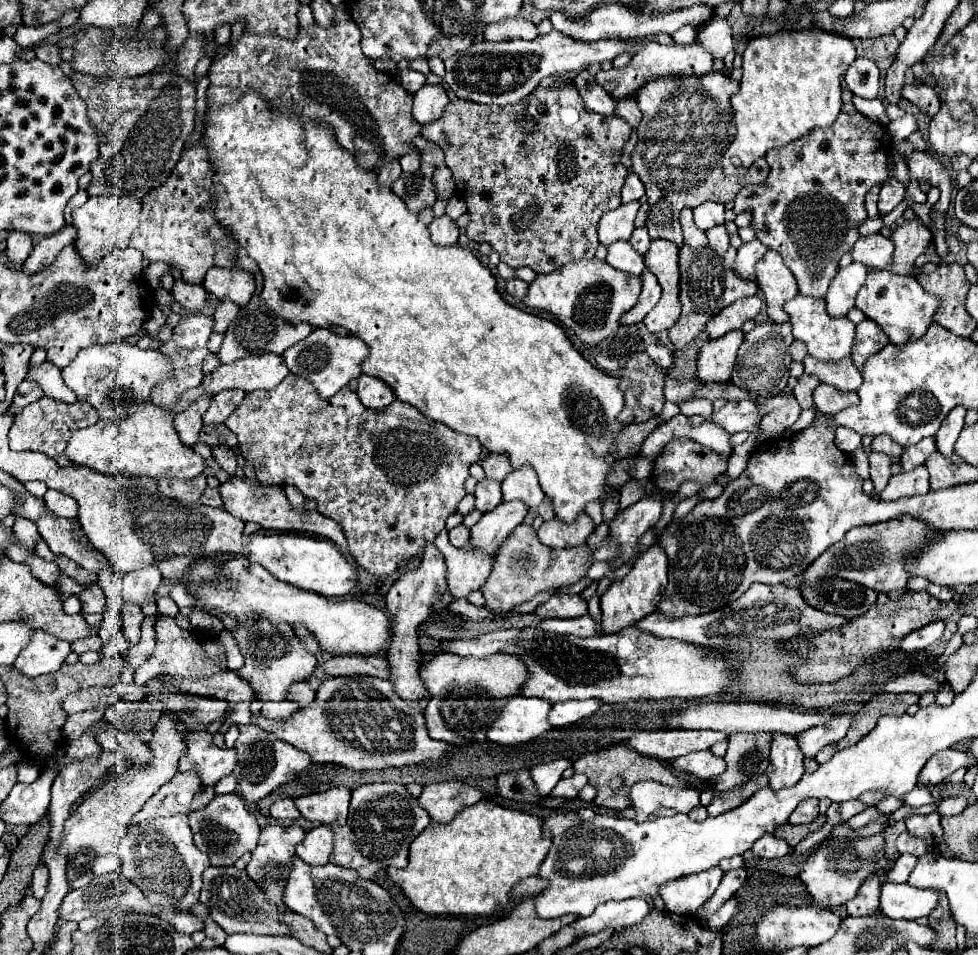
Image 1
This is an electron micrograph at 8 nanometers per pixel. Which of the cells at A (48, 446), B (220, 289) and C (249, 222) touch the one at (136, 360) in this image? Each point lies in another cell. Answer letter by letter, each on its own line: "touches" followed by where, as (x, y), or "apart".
A: touches (91, 407)
B: apart
C: apart

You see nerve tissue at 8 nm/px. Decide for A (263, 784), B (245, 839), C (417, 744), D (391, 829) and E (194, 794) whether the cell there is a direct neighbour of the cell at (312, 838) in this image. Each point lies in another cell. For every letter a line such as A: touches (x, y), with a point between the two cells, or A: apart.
A: apart
B: apart
C: apart
D: touches (333, 842)
E: apart

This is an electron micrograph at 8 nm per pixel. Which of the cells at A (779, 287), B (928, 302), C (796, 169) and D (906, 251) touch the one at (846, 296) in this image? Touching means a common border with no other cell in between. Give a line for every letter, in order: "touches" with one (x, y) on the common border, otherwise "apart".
A: apart
B: touches (860, 288)
C: touches (830, 282)
D: apart

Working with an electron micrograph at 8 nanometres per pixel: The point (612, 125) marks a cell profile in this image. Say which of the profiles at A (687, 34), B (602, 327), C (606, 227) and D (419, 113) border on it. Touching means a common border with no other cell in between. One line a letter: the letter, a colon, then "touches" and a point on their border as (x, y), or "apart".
A: apart
B: touches (564, 265)
C: touches (600, 219)
D: touches (438, 118)

